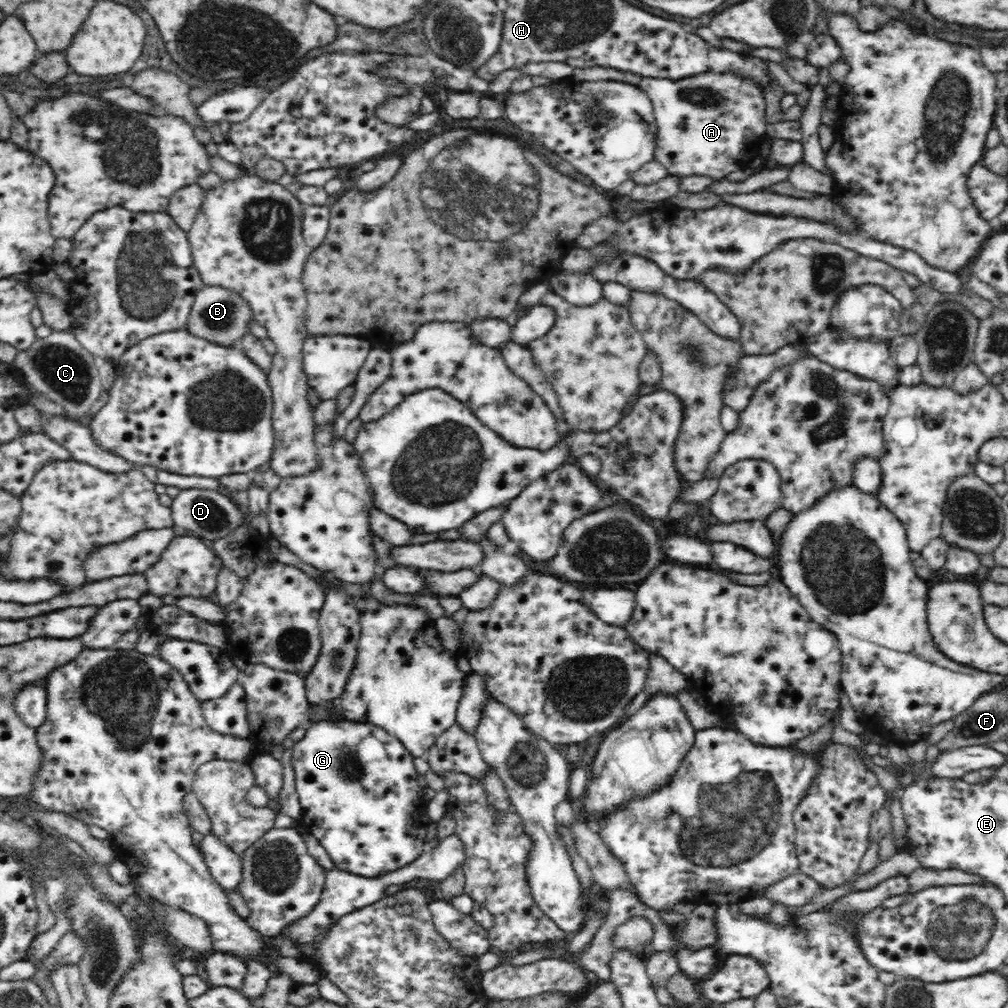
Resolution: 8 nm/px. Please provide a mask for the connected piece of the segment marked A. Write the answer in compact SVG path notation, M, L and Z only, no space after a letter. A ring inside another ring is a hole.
M704 73L690 77L690 80L660 80L644 78L640 84L650 98L656 126L656 149L654 159L660 161L670 175L681 177L702 175L720 181L731 172L746 166L746 150L760 145L766 136L764 90L730 73Z

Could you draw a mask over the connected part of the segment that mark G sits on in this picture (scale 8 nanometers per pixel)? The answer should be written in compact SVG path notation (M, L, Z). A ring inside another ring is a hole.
M344 719L342 721L318 721L317 723L309 723L306 726L304 737L295 742L292 748L292 769L294 769L295 787L301 804L302 816L309 826L309 833L314 835L320 844L326 849L334 862L335 868L352 873L354 875L363 876L366 878L381 877L386 873L394 872L413 860L416 860L426 844L426 834L428 834L428 825L432 822L427 814L427 803L423 799L422 788L418 785L416 777L419 775L414 769L412 762L413 756L408 749L398 740L384 729L370 724L361 723L358 721L350 721Z

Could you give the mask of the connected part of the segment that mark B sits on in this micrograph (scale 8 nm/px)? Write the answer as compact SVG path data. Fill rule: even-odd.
M203 285L197 292L185 328L194 336L209 340L220 346L235 346L242 336L250 335L250 322L254 322L253 310L246 299L234 289Z

